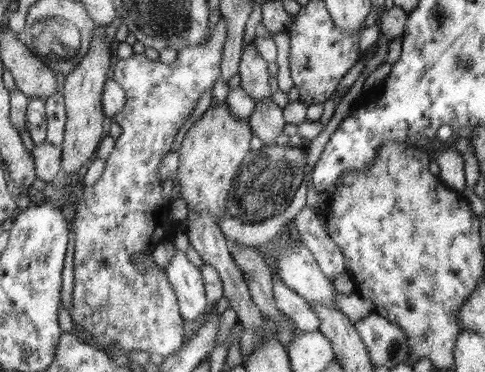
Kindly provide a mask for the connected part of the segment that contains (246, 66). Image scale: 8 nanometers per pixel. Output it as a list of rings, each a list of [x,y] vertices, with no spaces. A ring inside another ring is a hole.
[[[254,40],[242,50],[238,66],[238,76],[242,80],[241,86],[246,94],[254,98],[255,103],[270,99],[273,94],[268,63],[256,51]]]

